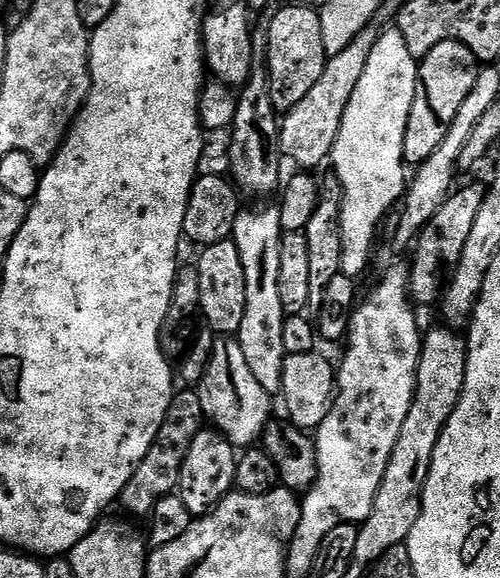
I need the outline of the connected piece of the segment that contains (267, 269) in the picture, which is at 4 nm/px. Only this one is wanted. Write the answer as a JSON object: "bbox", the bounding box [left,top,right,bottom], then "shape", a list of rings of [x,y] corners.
{"bbox":[233,206,288,393],"shape":[[[277,206],[259,211],[243,210],[234,226],[233,241],[240,249],[246,269],[248,309],[238,334],[238,342],[250,364],[255,366],[256,381],[271,393],[283,390],[283,369],[286,365],[286,321],[288,312],[281,289],[284,228],[282,212]]]}

